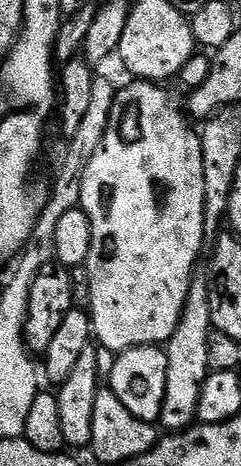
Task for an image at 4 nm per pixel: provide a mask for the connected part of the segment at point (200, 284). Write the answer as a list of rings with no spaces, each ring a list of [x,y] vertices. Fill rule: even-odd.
[[[206,277],[191,279],[189,296],[181,312],[181,320],[173,336],[165,343],[167,352],[167,379],[165,380],[165,400],[161,404],[159,422],[167,432],[178,432],[196,425],[199,416],[201,388],[211,370],[209,364],[209,336],[213,327],[209,312],[209,288]]]

